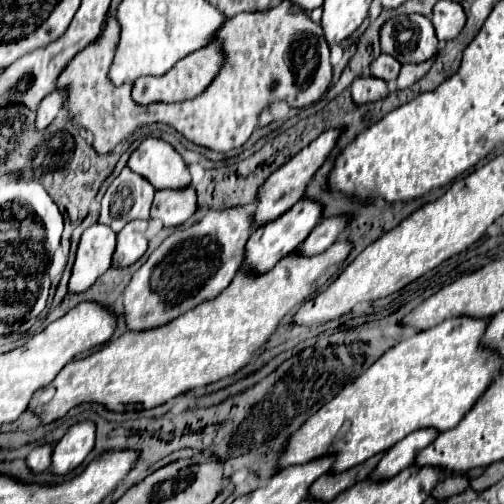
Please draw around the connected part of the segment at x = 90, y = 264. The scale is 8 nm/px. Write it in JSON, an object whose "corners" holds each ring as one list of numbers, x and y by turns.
{"corners":[[93,224,81,236,73,274,69,278,69,292,85,292,93,282,111,268,111,256,115,252,117,234,109,226]]}

